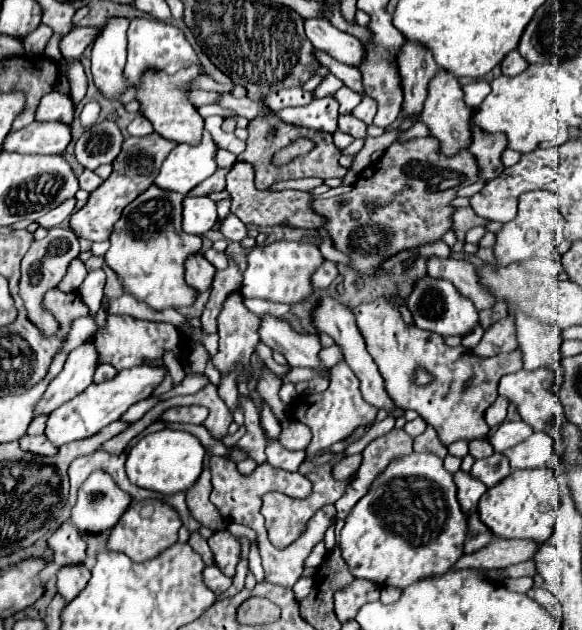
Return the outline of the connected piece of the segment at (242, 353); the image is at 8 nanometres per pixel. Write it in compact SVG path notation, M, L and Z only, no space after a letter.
M239 292L229 294L217 316L219 352L213 356L213 364L219 372L229 372L237 362L243 362L245 372L239 376L239 380L247 380L249 358L259 342L257 326L259 318L243 306L243 296Z

